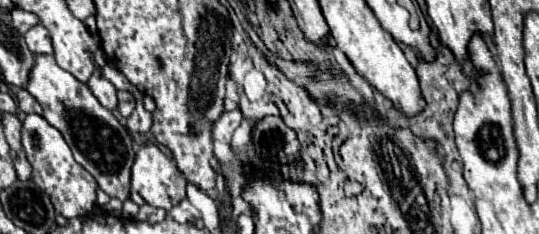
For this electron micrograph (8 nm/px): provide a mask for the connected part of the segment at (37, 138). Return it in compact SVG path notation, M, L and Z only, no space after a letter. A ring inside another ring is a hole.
M27 114L23 120L23 148L27 154L29 164L33 166L33 182L49 194L55 212L65 216L65 218L77 218L77 216L87 216L95 208L95 190L97 182L95 178L75 162L71 148L63 140L61 132L47 124L39 114Z

